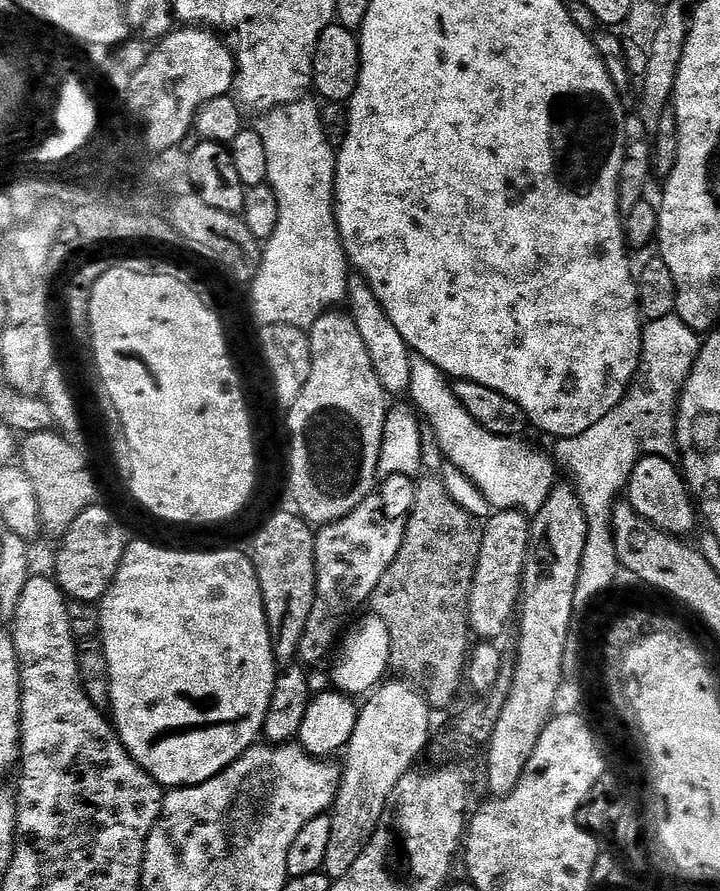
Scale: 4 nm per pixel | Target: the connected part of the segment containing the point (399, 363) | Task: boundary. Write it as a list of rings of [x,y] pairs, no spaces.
[[[352,274],[348,277],[348,295],[346,304],[347,307],[348,305],[352,307],[352,309],[350,309],[350,315],[354,322],[354,326],[358,328],[358,333],[362,336],[362,340],[369,350],[371,362],[373,363],[375,383],[381,384],[388,396],[398,396],[394,398],[403,397],[400,395],[402,395],[403,392],[405,395],[412,387],[413,357],[410,355],[408,343],[402,338],[402,334],[398,334],[398,326],[394,326],[394,322],[390,322],[386,310],[378,302],[374,290],[370,290],[370,286],[365,282],[364,277],[359,274]]]

